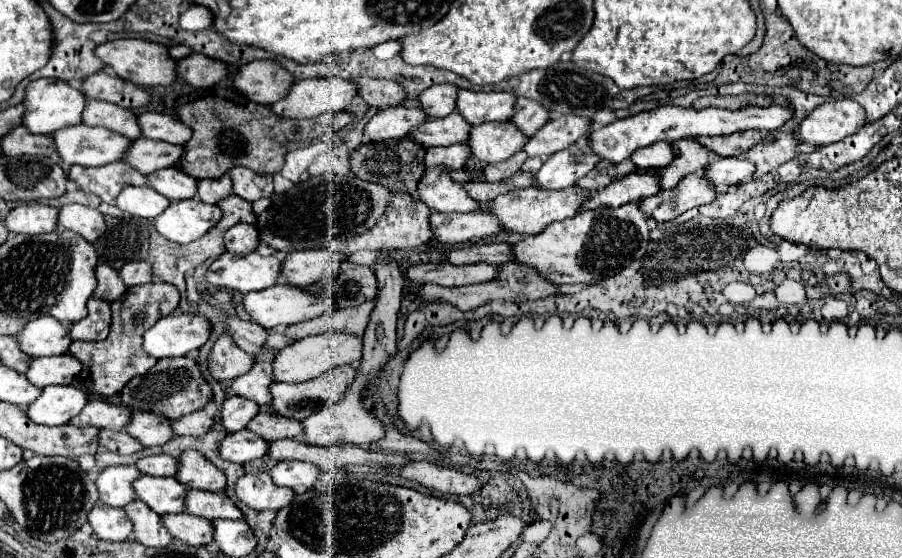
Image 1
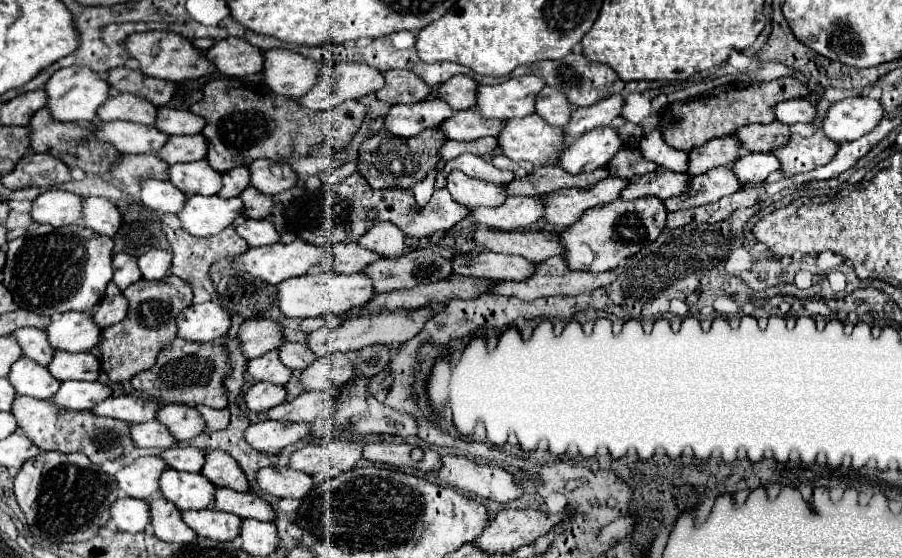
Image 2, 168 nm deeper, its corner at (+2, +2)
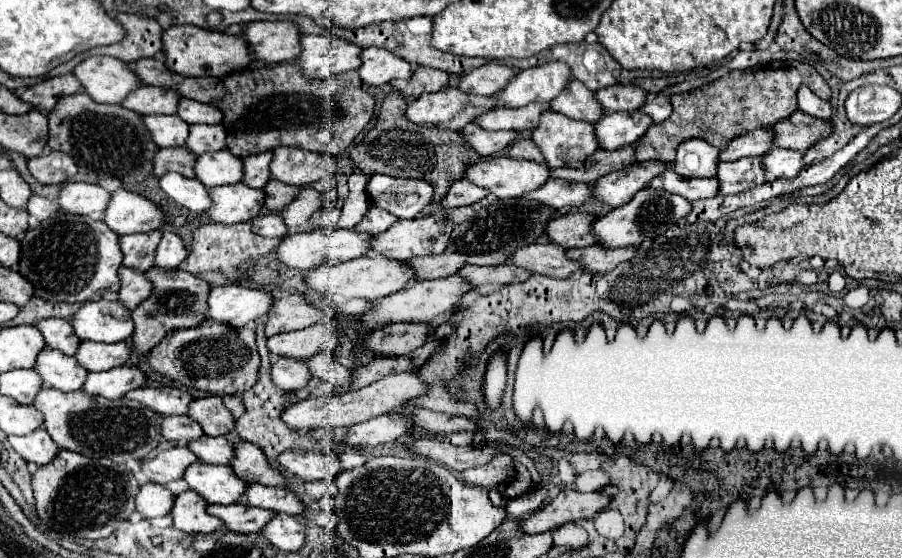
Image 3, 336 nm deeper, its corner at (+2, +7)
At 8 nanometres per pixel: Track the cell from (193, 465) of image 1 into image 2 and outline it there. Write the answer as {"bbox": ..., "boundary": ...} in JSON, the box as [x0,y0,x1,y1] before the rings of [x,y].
{"bbox":[202,449,250,491],"boundary":[[[220,449],[206,453],[206,465],[202,469],[202,475],[208,477],[218,487],[228,487],[234,491],[250,489],[250,481],[236,463],[236,459]]]}

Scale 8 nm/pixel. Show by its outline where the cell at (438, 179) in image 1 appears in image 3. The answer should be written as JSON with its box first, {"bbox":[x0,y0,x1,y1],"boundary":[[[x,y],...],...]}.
{"bbox":[464,156,548,198],"boundary":[[[500,156],[470,164],[464,178],[474,182],[474,186],[482,186],[496,198],[516,198],[542,186],[548,180],[548,170],[546,164]]]}

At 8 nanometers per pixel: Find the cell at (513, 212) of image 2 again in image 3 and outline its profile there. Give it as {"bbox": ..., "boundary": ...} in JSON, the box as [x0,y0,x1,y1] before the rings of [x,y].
{"bbox":[522,180,590,210],"boundary":[[[548,180],[538,190],[532,190],[522,198],[530,198],[532,202],[550,206],[554,210],[562,210],[566,206],[582,206],[584,202],[590,200],[590,184]]]}

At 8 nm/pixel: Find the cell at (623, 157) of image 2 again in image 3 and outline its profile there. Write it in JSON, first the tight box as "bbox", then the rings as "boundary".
{"bbox":[634,62,830,164],"boundary":[[[788,62],[788,66],[764,68],[764,70],[734,70],[708,86],[702,86],[694,92],[684,92],[672,96],[674,110],[668,120],[652,124],[646,134],[634,144],[636,162],[658,160],[672,164],[676,158],[676,148],[680,142],[690,138],[700,138],[710,142],[716,148],[724,148],[732,138],[746,134],[754,128],[768,128],[778,120],[788,118],[796,106],[796,90],[808,86],[822,100],[830,100],[830,88],[824,78],[804,62]]]}

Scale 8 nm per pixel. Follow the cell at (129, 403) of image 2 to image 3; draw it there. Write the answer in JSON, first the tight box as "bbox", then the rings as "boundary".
{"bbox":[124,388,194,416],"boundary":[[[136,388],[128,394],[124,394],[124,398],[130,400],[138,400],[142,402],[146,408],[166,416],[166,414],[186,414],[188,404],[194,400],[188,392],[178,390],[178,388]]]}

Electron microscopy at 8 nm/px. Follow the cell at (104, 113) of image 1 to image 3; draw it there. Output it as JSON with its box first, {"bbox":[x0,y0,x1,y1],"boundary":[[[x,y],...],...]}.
{"bbox":[120,86,180,114],"boundary":[[[138,86],[132,90],[120,106],[134,110],[136,114],[176,114],[176,104],[180,96],[174,90],[156,88],[156,86]]]}

